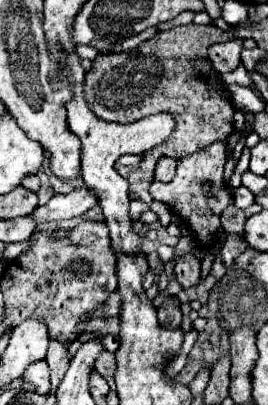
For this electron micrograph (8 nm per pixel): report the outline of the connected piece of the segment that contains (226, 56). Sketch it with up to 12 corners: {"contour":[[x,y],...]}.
{"contour":[[241,39],[209,47],[215,71],[231,73],[241,63]]}

